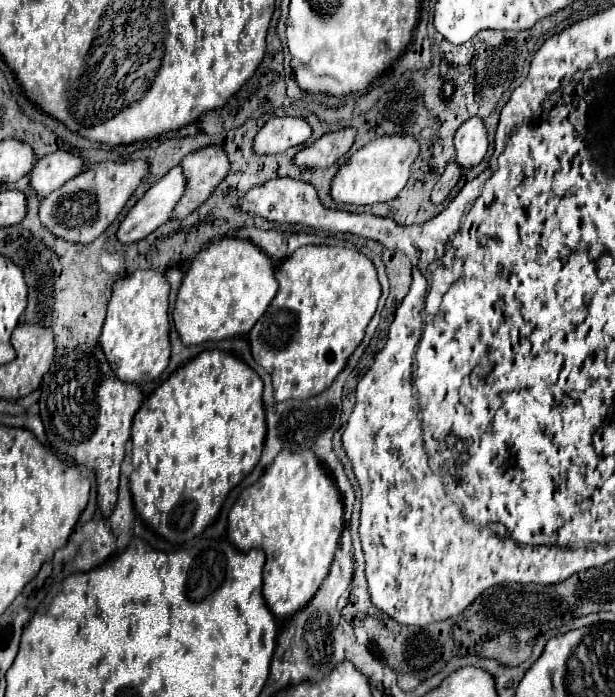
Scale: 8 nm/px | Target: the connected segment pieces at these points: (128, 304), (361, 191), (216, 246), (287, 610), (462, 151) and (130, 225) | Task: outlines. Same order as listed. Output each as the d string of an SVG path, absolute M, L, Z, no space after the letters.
M154 268L136 270L134 274L114 282L104 330L100 334L100 346L120 380L142 384L156 380L166 370L170 360L168 296L168 280L164 272Z
M380 136L362 146L358 152L350 156L350 160L338 170L332 180L330 196L342 204L376 204L386 202L398 196L398 192L406 186L412 164L418 158L420 144L414 136Z
M222 238L200 250L192 260L176 298L174 326L186 346L248 334L270 306L276 290L274 266L260 248L250 240Z
M280 452L272 466L260 476L260 480L246 488L236 500L228 516L228 538L236 548L250 550L260 548L266 552L264 566L264 598L270 612L276 618L290 618L296 614L320 588L322 580L328 576L334 552L344 530L344 504L342 494L336 488L330 472L316 460L314 452Z
M478 116L468 118L458 128L454 136L454 146L456 146L456 162L462 168L480 164L488 152L488 132L482 118Z
M180 166L172 168L164 178L160 178L128 212L118 228L118 240L122 244L138 242L152 234L156 228L172 220L174 208L186 192L186 176Z

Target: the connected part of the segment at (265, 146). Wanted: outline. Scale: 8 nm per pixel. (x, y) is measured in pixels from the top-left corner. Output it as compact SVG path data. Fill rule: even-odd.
M270 118L254 138L254 148L260 154L278 154L304 144L310 136L312 128L304 118Z

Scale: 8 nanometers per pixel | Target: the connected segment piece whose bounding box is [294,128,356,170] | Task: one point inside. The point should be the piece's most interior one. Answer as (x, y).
(330, 148)

